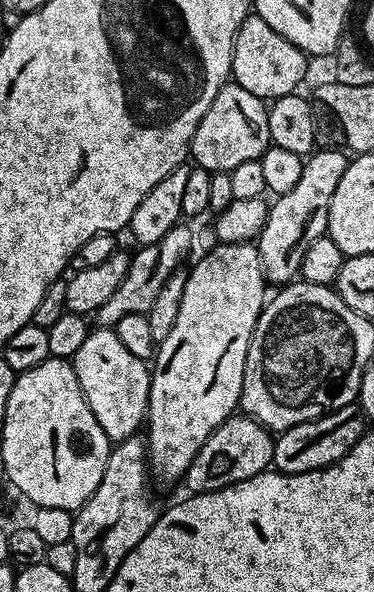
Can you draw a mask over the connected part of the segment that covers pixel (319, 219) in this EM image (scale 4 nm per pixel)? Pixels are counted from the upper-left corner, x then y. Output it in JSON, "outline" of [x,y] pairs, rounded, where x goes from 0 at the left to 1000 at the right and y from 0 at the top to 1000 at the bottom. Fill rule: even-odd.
{"outline":[[[914,250],[858,252],[834,257],[813,270],[805,302],[783,309],[783,323],[743,328],[733,334],[735,341],[730,338],[722,341],[709,383],[687,402],[703,466],[722,480],[727,475],[735,485],[775,481],[799,468],[805,438],[816,434],[826,410],[874,394],[890,323],[901,323],[901,309],[912,309],[912,296],[922,296],[933,265]]]}

